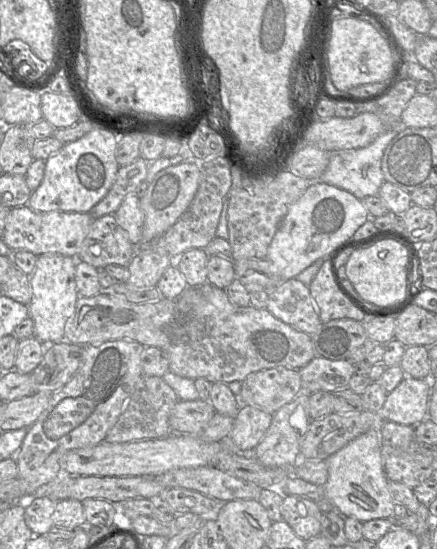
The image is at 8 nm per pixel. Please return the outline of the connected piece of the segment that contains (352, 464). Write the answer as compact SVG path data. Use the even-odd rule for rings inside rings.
M378 430L356 437L326 460L328 480L323 486L323 497L331 501L343 517L353 517L361 522L389 519L394 516L395 501L388 489L381 439Z

